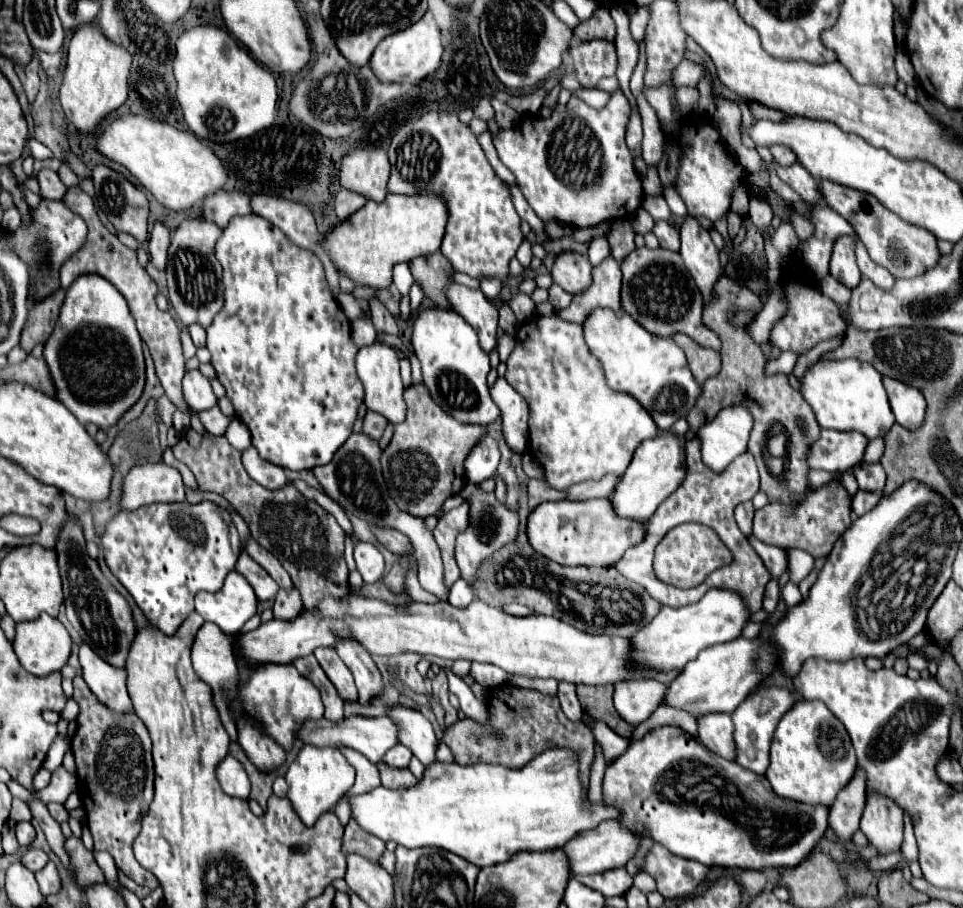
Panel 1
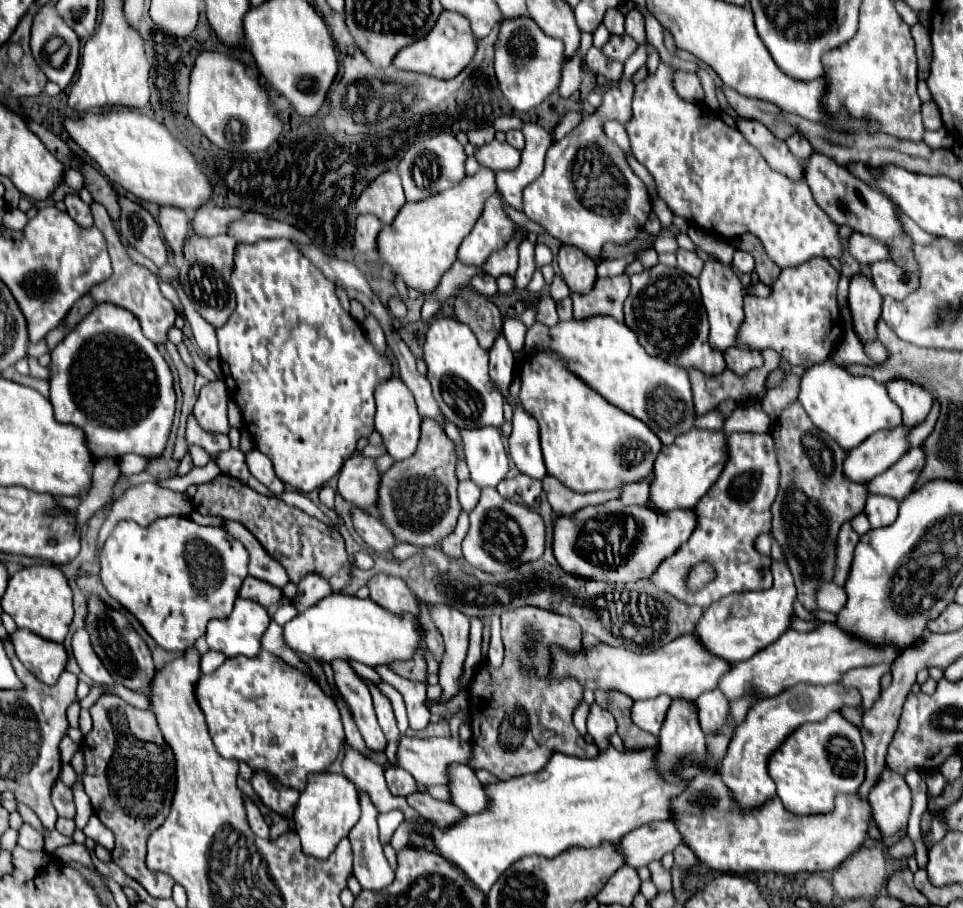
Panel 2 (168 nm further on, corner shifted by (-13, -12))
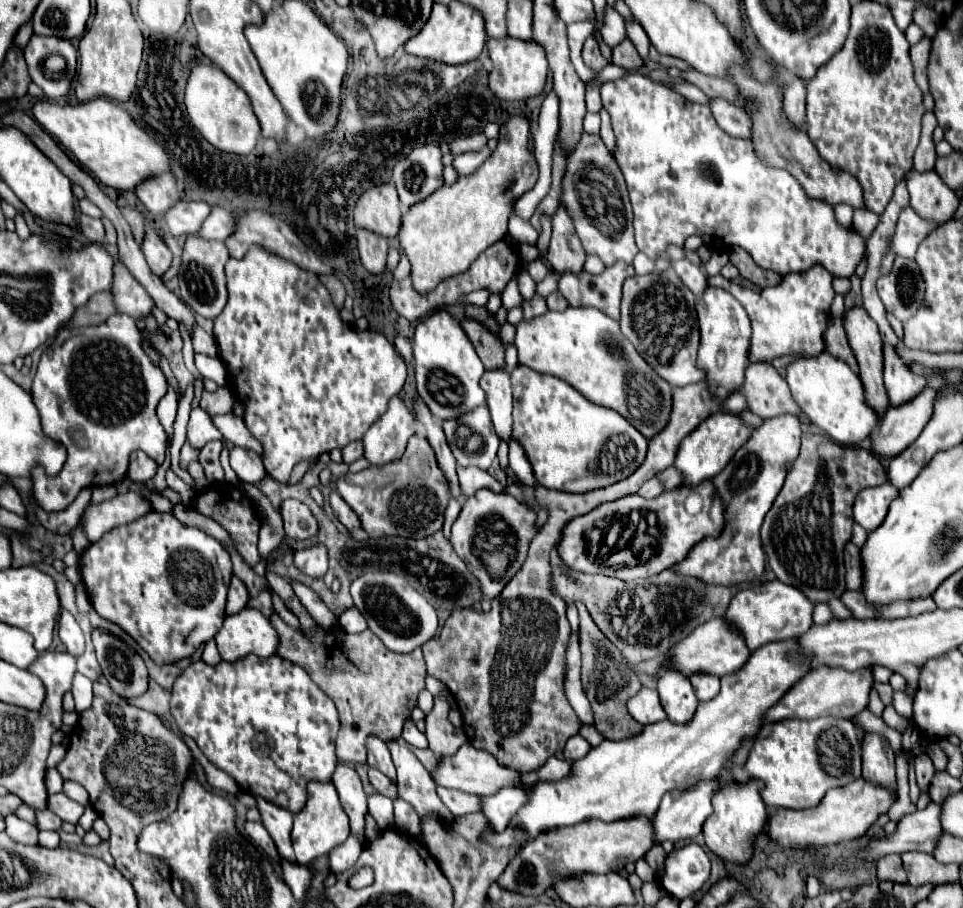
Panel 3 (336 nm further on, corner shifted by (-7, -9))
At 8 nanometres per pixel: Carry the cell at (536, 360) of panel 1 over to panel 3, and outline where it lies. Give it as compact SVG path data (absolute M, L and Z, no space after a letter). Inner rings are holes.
M522 364L516 366L510 376L514 392L512 436L524 446L526 456L534 468L536 482L540 486L564 492L590 492L628 478L644 462L648 440L618 412L586 400L578 390L570 388L570 384L566 384L564 380L534 372Z

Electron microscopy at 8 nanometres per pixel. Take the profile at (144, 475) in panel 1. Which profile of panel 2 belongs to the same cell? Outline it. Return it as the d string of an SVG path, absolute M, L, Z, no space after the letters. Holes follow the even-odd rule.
M142 483L142 485L134 485L130 489L126 489L122 493L122 497L118 497L110 511L106 513L106 519L104 519L104 525L100 527L100 533L98 533L98 541L96 541L96 551L102 549L102 543L108 539L108 535L112 533L112 529L116 527L118 521L124 521L124 519L130 519L130 521L136 521L140 527L148 527L152 521L160 519L160 517L170 517L170 515L180 515L180 517L186 517L188 513L192 511L192 505L180 495L180 493L174 493L170 489L162 489L158 487L156 483Z

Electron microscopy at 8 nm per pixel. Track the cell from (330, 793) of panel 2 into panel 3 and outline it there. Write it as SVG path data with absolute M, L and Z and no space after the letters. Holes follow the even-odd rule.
M308 782L308 800L300 812L294 814L294 828L292 828L292 844L296 852L298 864L306 866L314 858L328 854L334 846L342 844L350 836L348 816L340 804L338 792L332 782Z

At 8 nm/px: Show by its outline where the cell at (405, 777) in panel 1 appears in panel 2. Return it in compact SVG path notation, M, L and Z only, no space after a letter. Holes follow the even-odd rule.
M412 793L412 795L406 797L406 801L424 819L432 821L440 829L448 829L448 827L452 827L452 823L458 823L460 819L466 817L466 813L460 811L454 803L438 801L432 795L428 795L428 793Z

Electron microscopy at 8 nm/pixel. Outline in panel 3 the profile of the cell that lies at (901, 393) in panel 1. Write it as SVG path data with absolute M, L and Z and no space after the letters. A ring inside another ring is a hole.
M884 344L884 386L890 406L896 406L918 396L926 388L926 378L910 372L910 368L896 356L894 346Z

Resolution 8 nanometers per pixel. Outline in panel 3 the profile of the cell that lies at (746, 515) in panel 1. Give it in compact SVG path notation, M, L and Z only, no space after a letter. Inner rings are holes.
M770 580L762 584L752 584L740 590L728 604L724 618L740 632L750 652L762 648L768 642L798 638L812 626L812 604L794 586L782 584L780 580Z

